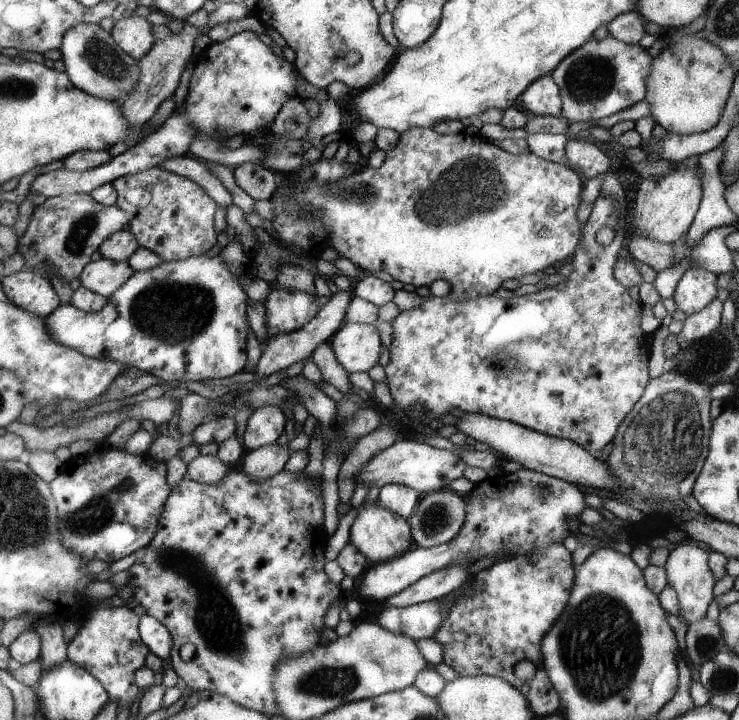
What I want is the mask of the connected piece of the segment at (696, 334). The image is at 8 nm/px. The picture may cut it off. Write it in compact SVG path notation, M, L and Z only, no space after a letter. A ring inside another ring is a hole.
M716 297L702 311L688 315L682 330L677 334L682 349L691 347L692 343L710 336L720 325L723 302Z

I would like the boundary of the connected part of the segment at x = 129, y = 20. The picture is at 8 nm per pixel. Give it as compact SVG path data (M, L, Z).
M132 14L116 20L111 33L116 44L119 44L128 56L139 61L155 46L152 26L144 17Z

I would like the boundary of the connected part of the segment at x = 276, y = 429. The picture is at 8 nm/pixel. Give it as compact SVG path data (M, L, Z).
M266 405L249 415L244 434L244 446L248 451L276 442L284 432L286 416L278 407Z

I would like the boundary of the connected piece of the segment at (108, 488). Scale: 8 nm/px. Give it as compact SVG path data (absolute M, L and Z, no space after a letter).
M105 444L87 455L79 455L73 458L73 461L64 465L59 471L59 475L52 482L49 482L51 492L54 494L58 505L59 529L63 534L63 543L86 560L104 560L104 562L113 563L126 555L132 554L132 552L137 553L139 551L140 553L140 550L147 547L148 543L155 538L156 531L159 528L160 515L162 515L163 508L166 506L168 498L170 498L170 486L166 482L166 463L166 461L157 461L148 452L139 455L130 454L122 449L109 447Z

